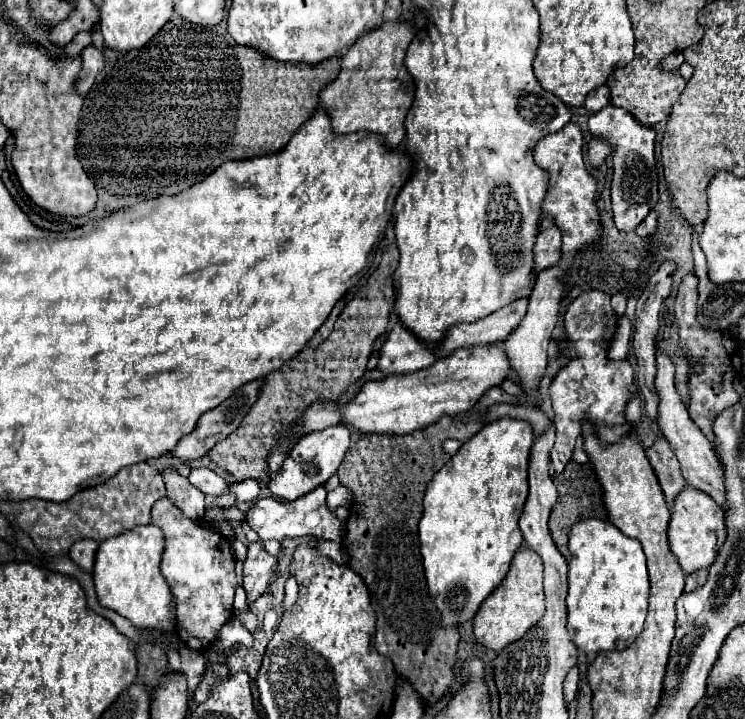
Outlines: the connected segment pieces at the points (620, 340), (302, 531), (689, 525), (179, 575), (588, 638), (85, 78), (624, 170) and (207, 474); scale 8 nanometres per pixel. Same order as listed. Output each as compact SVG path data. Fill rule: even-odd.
M622 316L620 318L620 326L616 330L616 336L614 336L614 340L610 344L610 350L608 350L608 358L612 358L612 360L626 358L628 348L630 348L630 334L632 334L630 320L626 316Z
M318 486L310 494L298 498L296 502L280 502L276 498L260 498L246 512L246 524L262 538L262 540L278 540L294 538L294 536L316 536L332 542L342 542L344 524L336 518L336 514L326 504L326 490Z
M686 486L682 494L674 498L672 518L668 526L668 544L676 562L682 566L684 572L708 568L718 556L718 550L722 548L724 540L726 540L726 524L722 506L718 506L708 494L702 494L702 490Z
M160 498L152 506L152 524L166 536L160 568L176 598L176 634L188 648L202 650L218 638L220 628L234 614L232 602L238 582L230 542L218 532L206 530L198 522L186 518L168 498Z
M582 520L570 530L570 572L568 572L568 632L572 642L584 652L626 650L640 636L648 610L648 570L646 556L638 540L622 534L608 520Z
M86 46L80 54L82 58L82 72L78 76L78 92L80 94L86 94L90 90L90 86L94 84L94 78L96 74L102 70L104 66L104 56L100 50L96 50L94 46Z
M612 104L604 106L600 112L590 116L590 132L594 136L604 136L610 144L616 144L614 158L614 178L612 178L612 212L614 224L622 232L632 232L648 216L658 200L658 172L654 160L654 130L642 126L624 108Z
M192 468L188 480L198 488L202 490L204 494L212 494L212 496L220 496L220 494L228 494L232 488L230 484L218 476L216 472L208 470L208 468Z

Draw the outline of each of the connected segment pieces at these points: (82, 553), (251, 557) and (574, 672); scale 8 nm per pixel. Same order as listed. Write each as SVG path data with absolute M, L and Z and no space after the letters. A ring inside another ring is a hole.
M78 540L78 542L70 548L70 558L72 558L84 572L92 572L92 568L94 568L94 558L96 558L96 550L98 550L98 542L94 542L94 540Z
M260 542L248 546L248 558L244 560L244 590L250 604L266 592L268 584L276 576L276 566L278 560L270 556Z
M574 666L574 668L568 672L566 680L564 680L564 700L566 700L566 702L572 702L572 700L576 698L578 680L580 680L580 674L578 674L578 668Z

